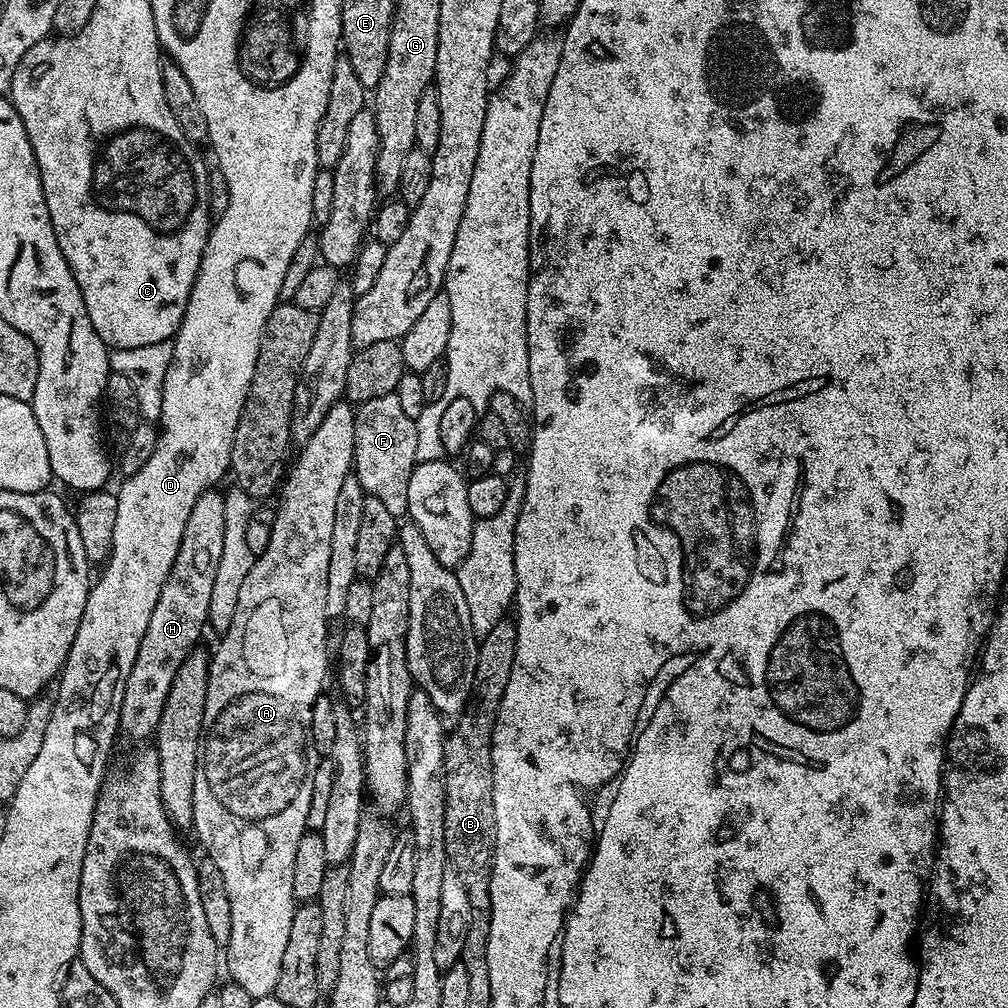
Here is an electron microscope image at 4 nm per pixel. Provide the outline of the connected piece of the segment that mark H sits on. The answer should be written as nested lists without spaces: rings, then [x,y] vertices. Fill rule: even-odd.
[[[209,490],[194,502],[194,510],[190,510],[190,518],[186,518],[186,530],[182,530],[182,542],[178,542],[178,554],[174,558],[174,566],[170,566],[170,574],[166,574],[166,582],[162,582],[162,594],[154,606],[154,614],[150,614],[150,622],[146,625],[146,634],[142,634],[142,646],[138,646],[138,658],[134,658],[134,670],[130,670],[130,678],[126,678],[126,694],[120,711],[120,732],[132,740],[144,740],[153,735],[162,718],[162,708],[166,706],[166,696],[170,694],[170,686],[178,668],[201,643],[200,631],[205,631],[210,610],[210,594],[214,590],[214,578],[218,575],[218,561],[222,559],[222,538],[230,534],[228,528],[228,504],[220,490]]]

